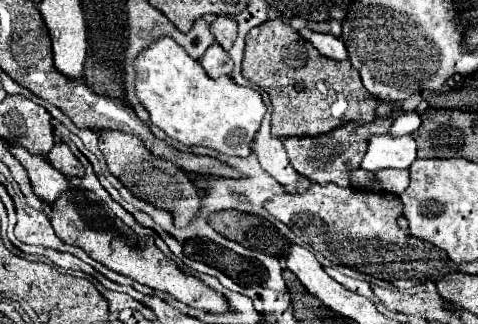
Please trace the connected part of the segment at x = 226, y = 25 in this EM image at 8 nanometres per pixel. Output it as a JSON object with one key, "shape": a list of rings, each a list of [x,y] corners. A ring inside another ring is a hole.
{"shape":[[[217,16],[211,24],[211,32],[223,50],[229,50],[237,38],[237,22],[229,16]]]}

